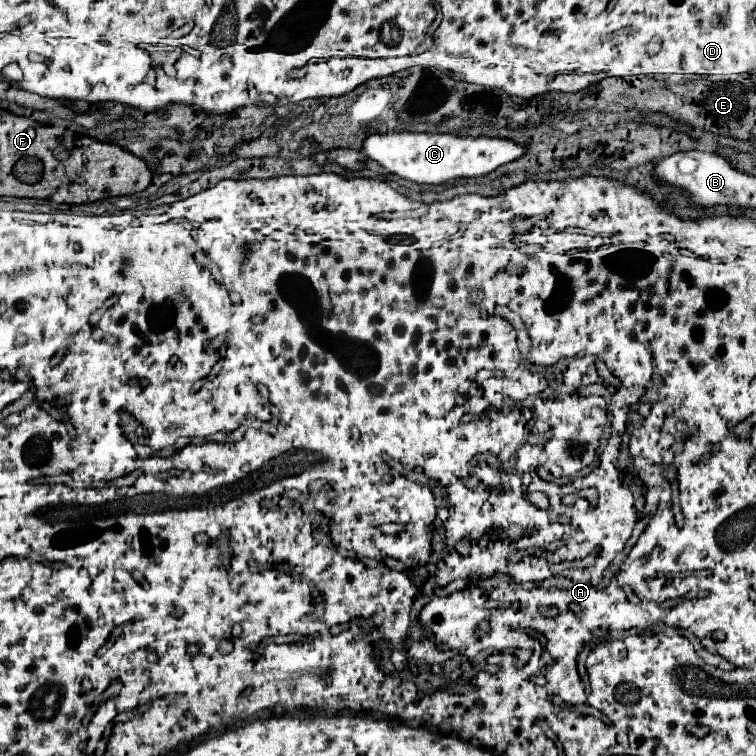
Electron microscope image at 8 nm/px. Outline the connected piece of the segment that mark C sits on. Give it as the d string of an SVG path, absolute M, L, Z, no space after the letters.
M393 132L373 134L365 140L363 152L369 160L379 162L391 174L413 180L417 184L443 184L457 178L479 178L495 168L517 160L525 154L525 146L507 138L489 136L453 136L453 134L431 134L431 132Z

